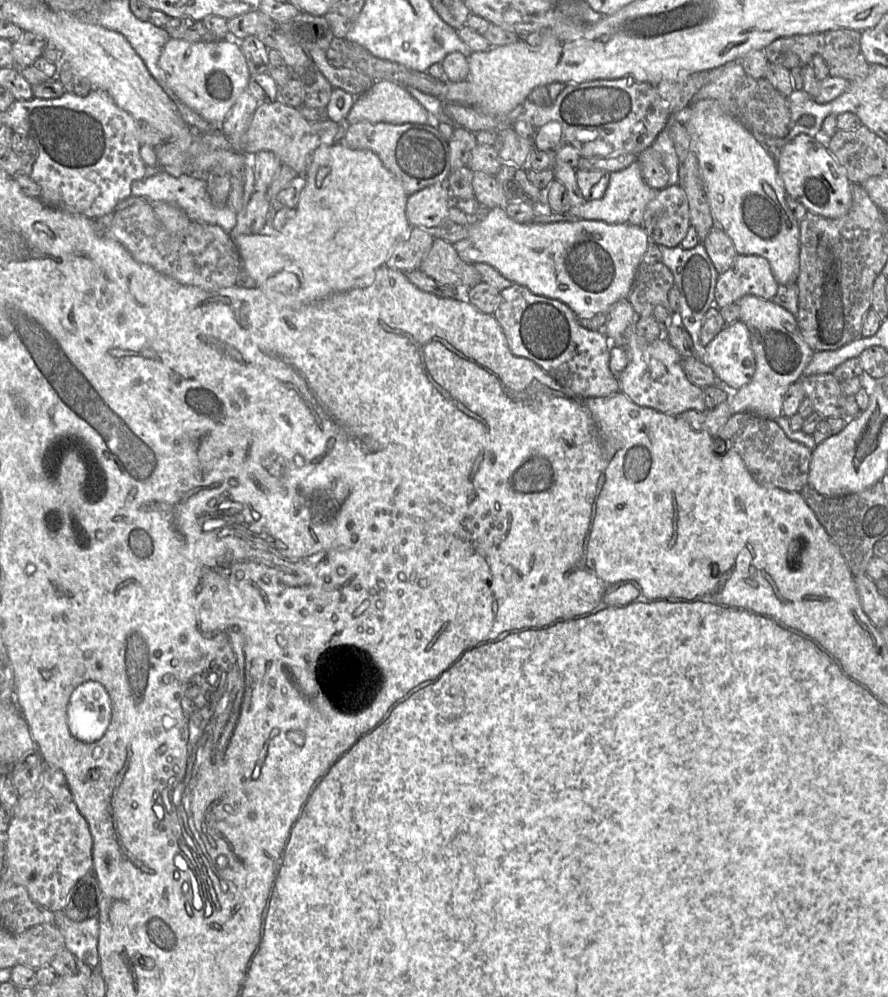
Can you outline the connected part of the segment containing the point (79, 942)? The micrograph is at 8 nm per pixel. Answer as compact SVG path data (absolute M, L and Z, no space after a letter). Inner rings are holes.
M64 912L54 913L56 914L54 925L63 933L65 948L78 961L97 969L100 963L98 917L92 917L84 921L73 921Z

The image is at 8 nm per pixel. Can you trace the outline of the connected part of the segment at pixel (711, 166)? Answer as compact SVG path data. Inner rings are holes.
M694 100L688 107L686 107L680 113L680 122L686 128L686 131L690 137L690 147L697 157L706 196L709 202L712 217L715 221L715 225L719 225L722 230L727 234L727 236L732 241L738 255L760 256L765 258L769 262L773 276L775 277L778 284L796 285L796 281L799 275L799 221L793 216L791 210L788 207L788 195L785 190L783 181L778 174L776 158L760 145L760 143L755 139L755 137L750 131L748 131L741 123L735 120L732 116L727 114L717 100Z

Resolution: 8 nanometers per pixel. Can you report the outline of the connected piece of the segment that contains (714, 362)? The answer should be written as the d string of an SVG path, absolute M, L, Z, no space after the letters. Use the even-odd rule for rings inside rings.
M738 320L725 325L705 346L706 358L718 381L728 391L748 384L756 368L749 330Z

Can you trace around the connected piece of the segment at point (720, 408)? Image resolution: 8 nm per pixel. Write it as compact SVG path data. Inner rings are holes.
M725 401L711 410L697 411L687 410L679 414L679 417L692 429L704 431L715 437L731 416L729 404Z

